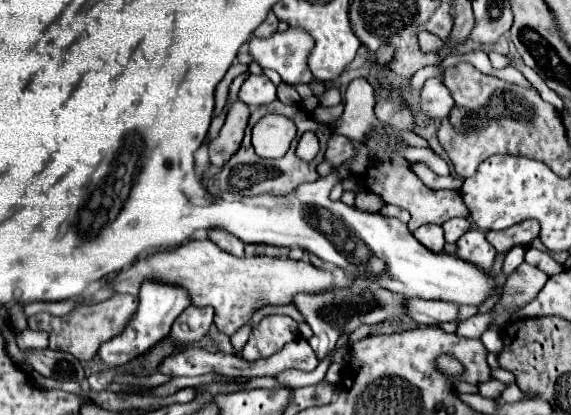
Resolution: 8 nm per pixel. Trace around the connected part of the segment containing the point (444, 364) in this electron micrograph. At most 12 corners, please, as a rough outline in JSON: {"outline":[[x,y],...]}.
{"outline":[[452,355],[436,357],[436,367],[448,377],[460,377],[464,365]]}

